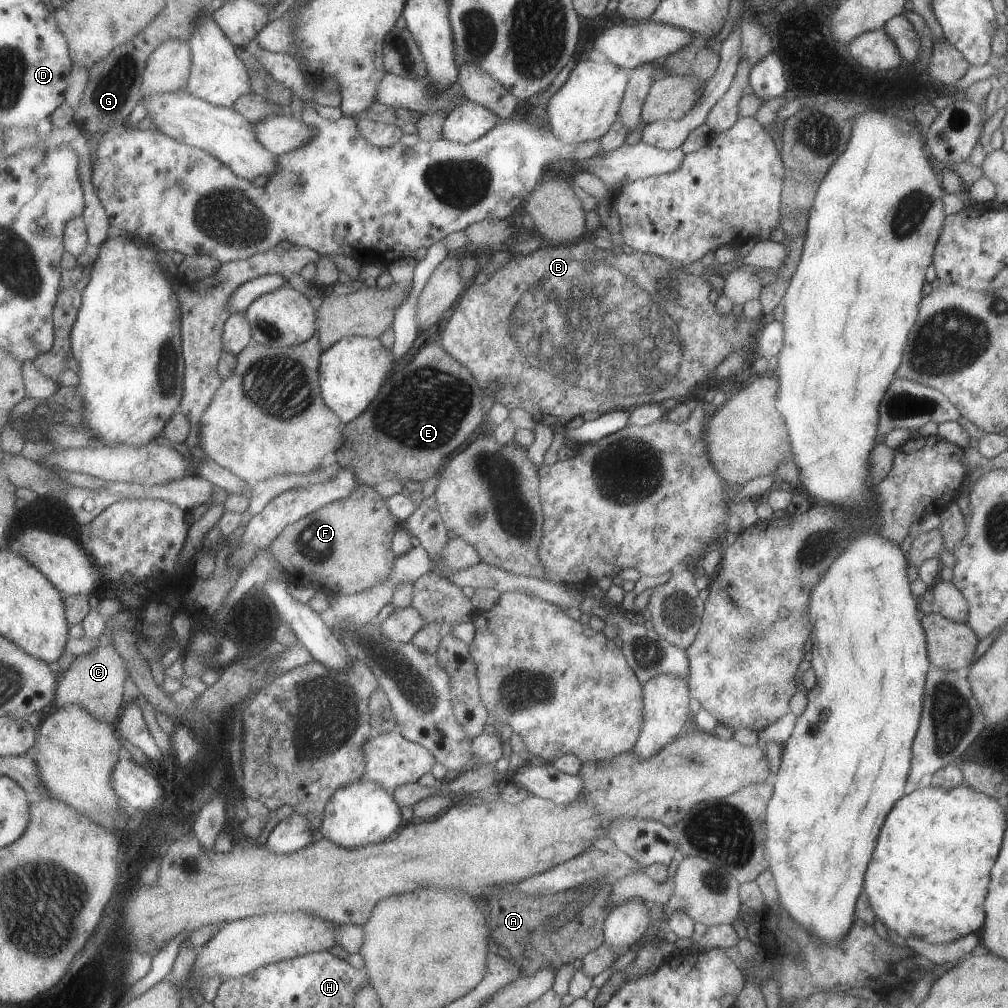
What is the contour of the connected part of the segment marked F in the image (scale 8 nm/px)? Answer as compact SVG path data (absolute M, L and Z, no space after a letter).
M359 484L351 496L334 500L290 524L269 549L289 572L290 582L327 593L352 595L386 581L394 572L397 556L393 542L399 527L386 498L373 486Z

